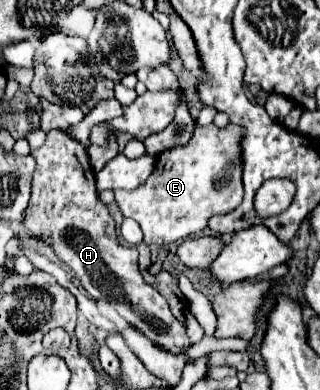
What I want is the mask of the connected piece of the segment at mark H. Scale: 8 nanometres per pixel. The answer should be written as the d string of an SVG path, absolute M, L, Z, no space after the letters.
M49 130L47 138L45 138L45 144L37 150L31 150L31 156L37 160L37 168L35 168L35 174L33 174L31 200L29 200L29 206L25 208L25 214L23 214L23 226L29 232L29 236L37 238L37 240L43 240L49 246L53 246L55 254L77 274L81 286L95 300L111 302L119 310L119 314L131 326L141 330L151 342L155 342L157 346L163 346L163 350L167 350L171 354L177 354L177 352L189 348L191 342L185 334L183 324L179 324L175 320L175 316L171 314L165 298L153 286L149 286L143 280L143 276L137 268L137 250L135 248L123 248L117 242L115 222L113 222L113 218L109 216L107 208L101 204L101 200L97 198L97 192L95 192L95 174L93 174L93 168L89 166L87 148L63 130Z

